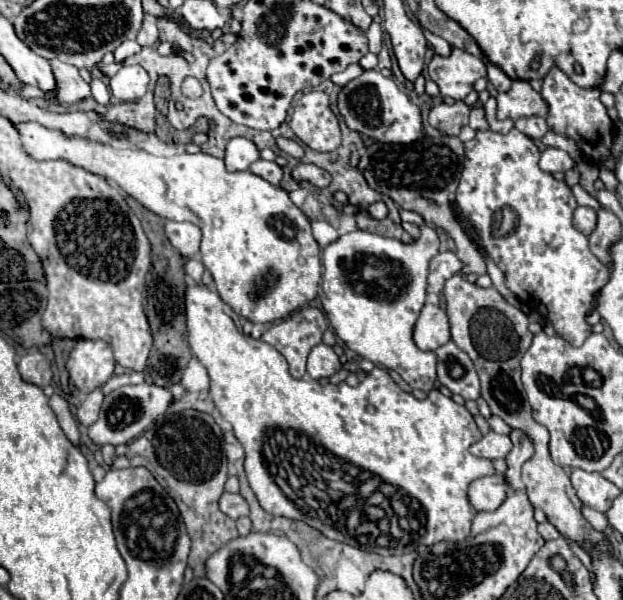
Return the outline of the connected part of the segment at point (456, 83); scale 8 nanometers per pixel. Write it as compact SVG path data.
M452 50L448 58L434 56L428 66L428 76L440 86L442 96L460 100L460 90L472 90L474 82L486 74L484 62L478 56L462 50Z

